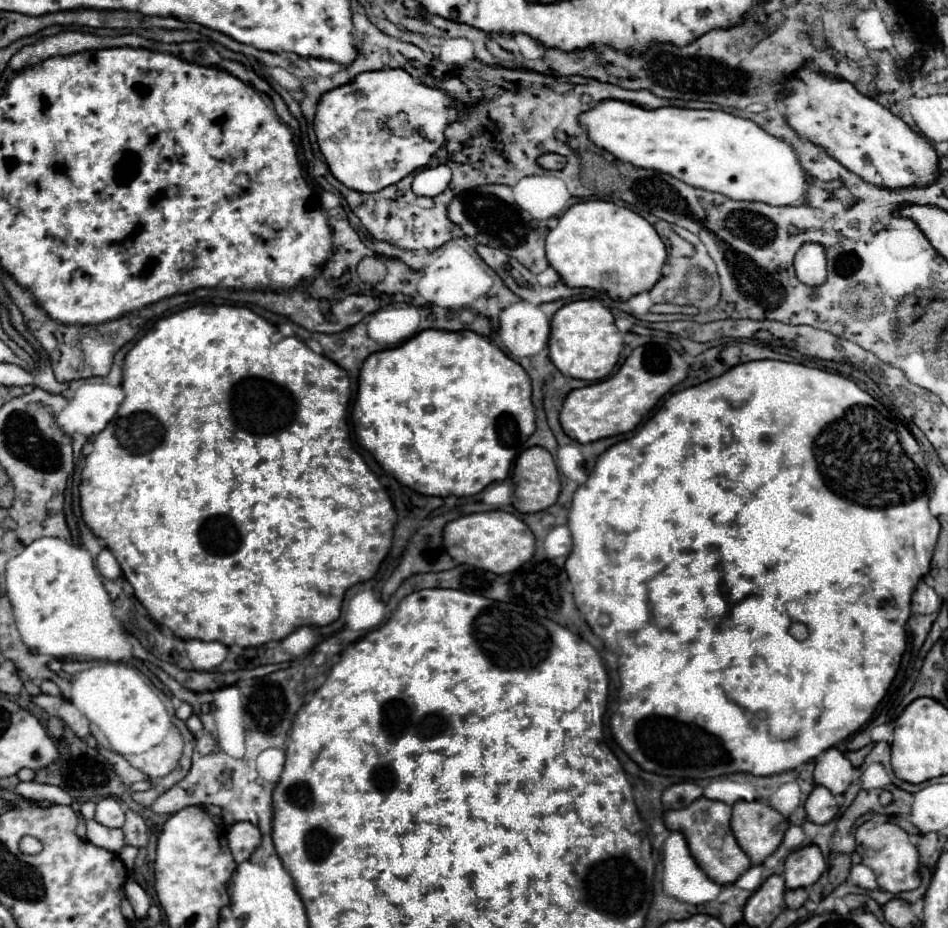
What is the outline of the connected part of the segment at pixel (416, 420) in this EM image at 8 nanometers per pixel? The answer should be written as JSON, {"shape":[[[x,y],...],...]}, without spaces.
{"shape":[[[425,329],[417,335],[413,335],[411,339],[407,339],[405,343],[401,343],[401,345],[371,353],[365,359],[365,363],[361,367],[361,375],[359,375],[357,401],[355,401],[353,411],[351,411],[351,421],[355,425],[357,443],[363,449],[371,451],[371,455],[385,469],[385,473],[395,477],[405,487],[411,487],[413,491],[417,491],[421,495],[437,495],[437,497],[477,495],[487,485],[491,485],[493,481],[503,481],[509,475],[513,459],[519,455],[519,451],[525,447],[529,435],[535,431],[535,409],[531,405],[531,379],[519,363],[509,359],[499,347],[495,347],[487,337],[483,337],[479,333],[473,333],[469,329],[465,329],[465,331]]]}

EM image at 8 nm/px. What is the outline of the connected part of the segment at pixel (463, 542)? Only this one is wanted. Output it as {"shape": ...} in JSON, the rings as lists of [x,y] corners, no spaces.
{"shape":[[[487,511],[487,513],[463,515],[447,523],[443,529],[443,547],[447,555],[453,557],[457,563],[503,575],[519,569],[533,557],[535,537],[531,529],[513,513]]]}

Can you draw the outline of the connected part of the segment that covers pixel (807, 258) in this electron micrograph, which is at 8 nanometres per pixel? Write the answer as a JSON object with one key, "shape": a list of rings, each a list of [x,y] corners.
{"shape":[[[805,243],[795,255],[795,273],[801,283],[817,287],[827,279],[827,255],[823,245]]]}

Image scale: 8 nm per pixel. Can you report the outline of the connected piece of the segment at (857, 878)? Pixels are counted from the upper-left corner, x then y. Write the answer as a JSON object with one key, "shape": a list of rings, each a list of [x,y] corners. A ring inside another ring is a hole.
{"shape":[[[855,865],[851,867],[851,875],[849,875],[851,883],[855,883],[857,887],[865,889],[865,891],[875,891],[879,889],[877,887],[877,881],[875,881],[875,873],[871,869],[867,869],[865,865]]]}

